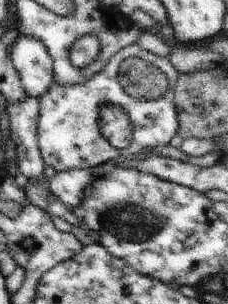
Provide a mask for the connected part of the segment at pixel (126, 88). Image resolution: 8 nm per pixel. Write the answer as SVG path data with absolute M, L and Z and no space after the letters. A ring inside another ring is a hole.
M137 43L123 48L115 54L98 74L89 78L85 83L62 85L54 78L47 92L40 98L40 114L38 117L38 148L44 164L60 171L72 169L91 169L105 165L108 161L119 158L138 156L143 150L153 150L157 147L169 145L173 137L178 134L178 115L174 102L174 87L178 82L179 72L168 62L168 58L161 58L139 47ZM103 105L118 105L126 111L133 122L132 144L125 149L115 149L101 135L99 129L99 112Z

